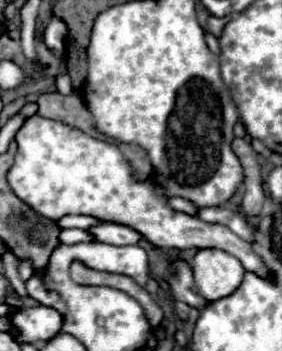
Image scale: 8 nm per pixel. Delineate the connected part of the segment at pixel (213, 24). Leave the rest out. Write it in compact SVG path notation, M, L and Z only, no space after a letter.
M209 16L209 18L207 18L207 26L205 26L205 28L207 28L211 34L215 34L215 36L219 38L219 36L221 36L223 26L225 26L229 20L231 20L231 16L225 16L225 18L215 18L215 16Z

